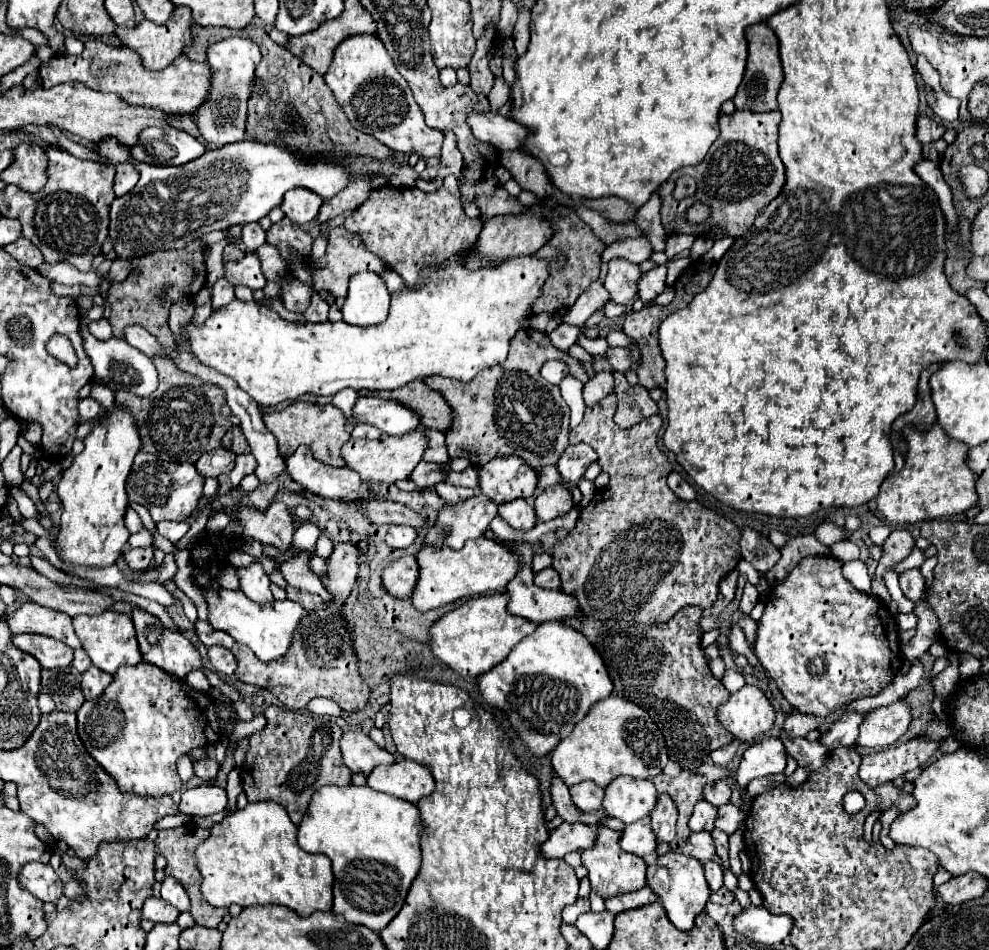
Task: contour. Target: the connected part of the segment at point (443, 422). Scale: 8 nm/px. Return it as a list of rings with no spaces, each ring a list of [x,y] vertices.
[[[411,381],[405,387],[393,389],[393,391],[383,391],[383,393],[367,393],[359,391],[359,395],[375,395],[381,399],[393,399],[411,411],[415,411],[421,419],[421,425],[437,431],[449,429],[453,421],[453,411],[447,405],[447,401],[437,393],[431,391],[423,381]]]

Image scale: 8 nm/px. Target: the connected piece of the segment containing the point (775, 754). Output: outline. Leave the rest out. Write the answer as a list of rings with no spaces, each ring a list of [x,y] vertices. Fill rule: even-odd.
[[[763,737],[755,741],[741,757],[741,767],[735,773],[737,785],[741,788],[741,799],[749,803],[751,800],[746,789],[749,781],[765,775],[775,775],[785,771],[787,751],[779,739]]]

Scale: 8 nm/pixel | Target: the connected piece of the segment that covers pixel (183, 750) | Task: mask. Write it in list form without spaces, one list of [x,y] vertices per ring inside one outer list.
[[[123,665],[113,675],[113,683],[103,691],[103,695],[93,701],[85,701],[77,711],[77,729],[87,753],[91,753],[91,757],[103,769],[107,769],[111,777],[115,777],[121,793],[159,797],[181,789],[181,779],[175,765],[181,755],[187,755],[195,747],[209,747],[221,739],[221,719],[217,717],[215,709],[215,703],[205,693],[177,681],[155,665]]]

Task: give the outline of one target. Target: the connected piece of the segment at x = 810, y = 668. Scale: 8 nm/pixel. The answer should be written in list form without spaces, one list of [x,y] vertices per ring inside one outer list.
[[[805,557],[803,561],[799,561],[799,565],[789,573],[789,577],[779,583],[779,585],[773,585],[771,587],[771,593],[769,593],[769,599],[767,599],[767,605],[765,605],[765,613],[763,617],[759,619],[759,633],[757,633],[757,641],[755,641],[755,655],[759,659],[759,663],[763,665],[763,669],[769,673],[769,677],[777,683],[779,691],[783,693],[783,697],[789,701],[789,705],[797,711],[803,711],[803,713],[813,713],[817,717],[827,717],[831,715],[837,707],[845,705],[845,703],[851,703],[855,699],[861,699],[861,697],[867,697],[867,695],[877,695],[883,687],[887,687],[897,671],[897,667],[901,665],[901,653],[899,653],[899,639],[897,639],[897,627],[895,627],[895,619],[891,619],[887,607],[877,601],[877,597],[873,595],[865,595],[865,593],[859,593],[841,573],[841,563],[835,561],[833,557]]]

